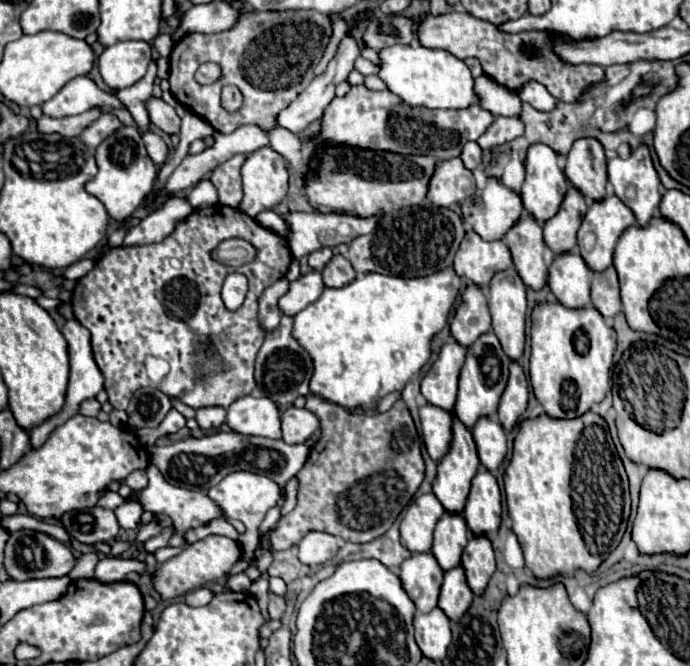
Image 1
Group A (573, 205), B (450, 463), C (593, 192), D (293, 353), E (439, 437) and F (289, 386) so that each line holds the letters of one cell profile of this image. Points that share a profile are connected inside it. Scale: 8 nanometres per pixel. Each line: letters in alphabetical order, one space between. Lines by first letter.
A
B
C
D F
E

